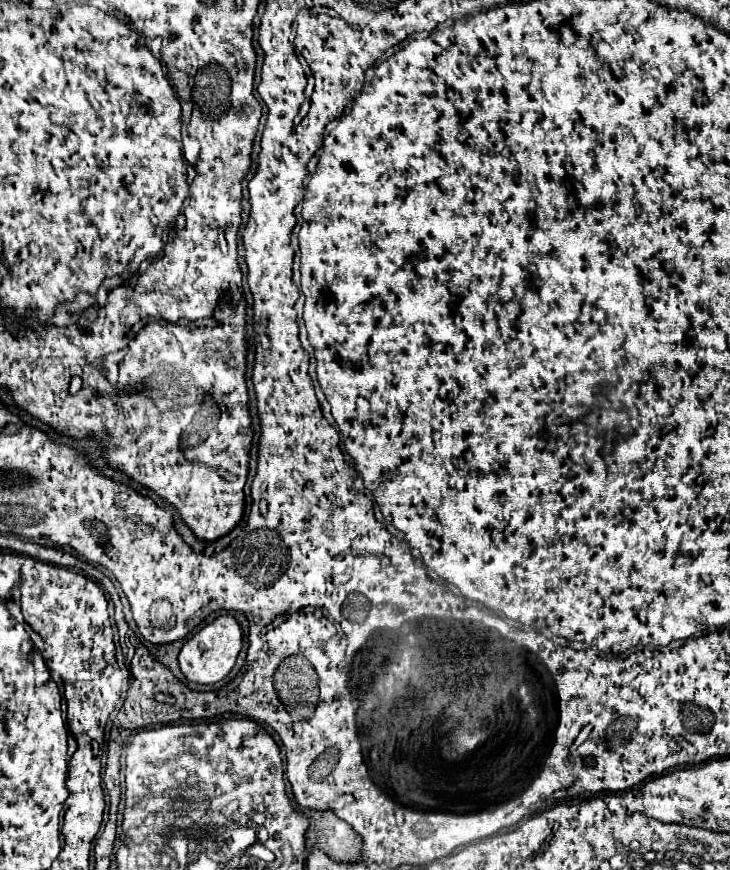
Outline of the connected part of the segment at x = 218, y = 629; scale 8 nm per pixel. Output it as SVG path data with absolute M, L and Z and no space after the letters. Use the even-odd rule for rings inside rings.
M231 615L217 617L215 621L205 625L199 633L195 633L181 647L179 667L181 667L183 675L185 675L185 679L191 681L191 683L199 683L199 685L213 685L213 683L221 681L233 669L235 659L237 659L237 655L241 651L241 643L243 643L243 633L241 633L239 623L235 621L235 617L231 617Z

